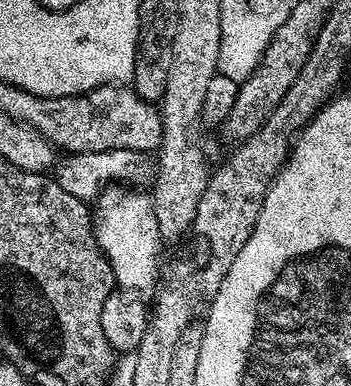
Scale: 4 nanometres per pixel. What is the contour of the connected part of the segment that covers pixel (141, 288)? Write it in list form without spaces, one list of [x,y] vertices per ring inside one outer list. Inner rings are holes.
[[[123,184],[108,186],[99,195],[94,207],[93,229],[97,244],[109,260],[116,283],[122,289],[134,290],[144,296],[150,295],[161,281],[159,249],[165,246],[150,197]]]

